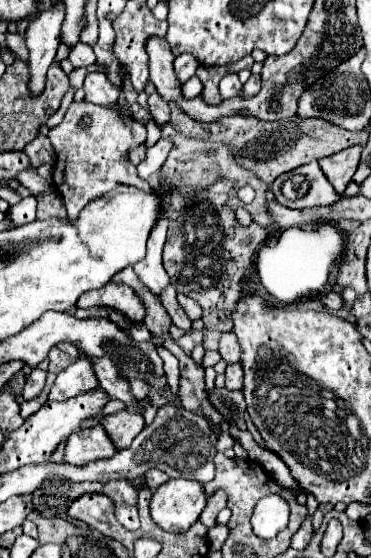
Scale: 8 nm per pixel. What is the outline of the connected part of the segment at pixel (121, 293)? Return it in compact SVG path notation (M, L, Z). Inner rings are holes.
M113 282L105 284L105 288L85 292L85 296L81 296L77 306L81 306L81 308L91 308L91 306L115 308L115 310L123 312L131 322L141 322L143 314L145 314L145 308L143 308L141 300L137 298L137 294L129 286L113 284Z

